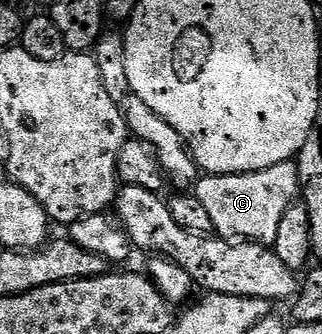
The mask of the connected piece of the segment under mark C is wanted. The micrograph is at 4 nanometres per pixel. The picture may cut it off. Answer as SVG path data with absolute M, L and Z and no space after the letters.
M284 160L258 172L244 172L230 176L202 175L195 185L199 202L207 209L213 231L223 240L252 242L271 246L287 206L298 199L302 191L301 171L293 160Z

